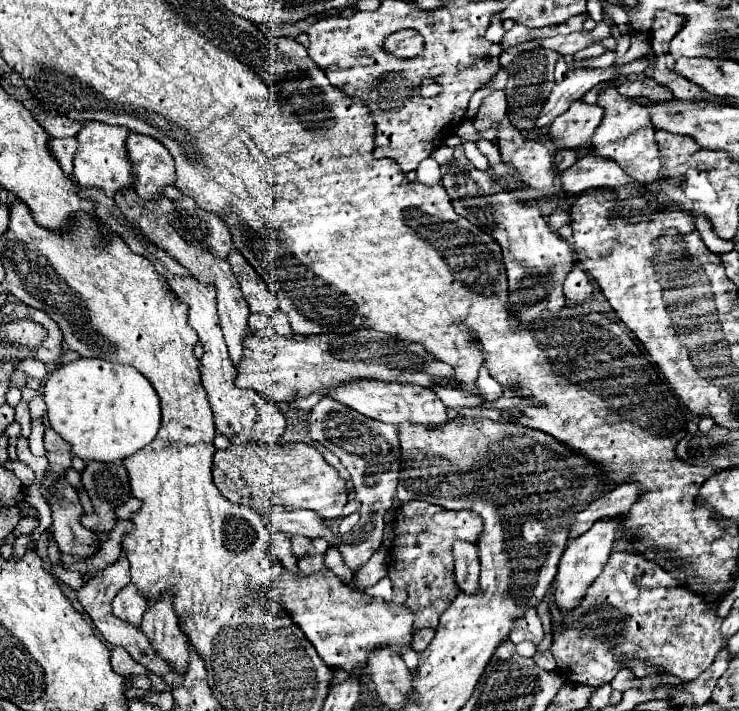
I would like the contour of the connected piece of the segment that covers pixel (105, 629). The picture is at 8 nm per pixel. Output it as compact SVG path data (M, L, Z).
M123 557L123 559L119 559L117 563L113 563L111 567L107 567L101 575L97 575L97 577L91 579L91 581L87 581L87 583L79 589L77 597L79 597L81 605L83 605L83 609L91 615L95 627L99 629L99 633L103 635L103 639L105 639L107 643L119 645L119 647L127 649L129 655L131 655L137 663L145 665L149 671L153 671L155 675L159 675L171 689L175 689L175 687L183 685L183 675L175 675L175 671L171 671L171 665L169 665L165 659L159 659L159 655L155 655L155 649L151 647L151 643L147 643L147 637L143 635L143 631L141 631L139 627L135 627L135 625L131 625L131 623L127 623L127 621L115 617L113 611L111 611L111 601L113 601L117 593L130 582L131 571L129 571L129 563L127 563L127 559Z

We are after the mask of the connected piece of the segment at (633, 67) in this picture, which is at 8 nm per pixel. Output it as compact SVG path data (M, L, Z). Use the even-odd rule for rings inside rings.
M635 59L627 63L627 67L608 67L607 69L573 69L567 73L565 81L555 85L547 103L543 103L541 113L535 119L535 129L547 127L553 123L557 115L567 111L567 107L575 101L581 99L589 89L593 89L597 83L605 79L628 76L629 73L643 73L647 69L645 59Z

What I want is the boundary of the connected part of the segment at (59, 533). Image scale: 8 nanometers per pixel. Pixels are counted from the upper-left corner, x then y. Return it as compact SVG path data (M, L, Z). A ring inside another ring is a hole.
M59 477L53 483L53 497L47 499L53 511L53 537L63 553L91 557L97 549L97 537L91 529L81 525L83 509L77 491Z

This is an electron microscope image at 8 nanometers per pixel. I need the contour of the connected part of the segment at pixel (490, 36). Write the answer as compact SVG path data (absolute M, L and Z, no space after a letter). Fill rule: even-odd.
M495 15L493 21L491 21L491 27L489 27L489 31L487 31L485 37L487 37L487 41L491 41L491 43L499 43L499 41L503 39L503 35L505 35L505 29L503 29L501 17Z

